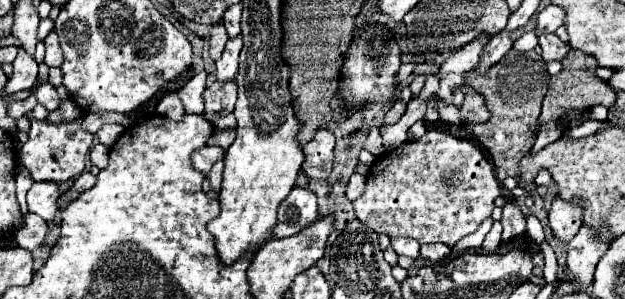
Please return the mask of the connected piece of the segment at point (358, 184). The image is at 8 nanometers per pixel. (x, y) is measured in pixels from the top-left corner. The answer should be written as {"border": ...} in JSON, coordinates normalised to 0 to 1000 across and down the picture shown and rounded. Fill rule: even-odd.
{"border":[[[563,582],[563,595],[560,595],[560,609],[557,609],[557,629],[554,629],[554,662],[557,669],[573,669],[579,649],[582,649],[582,635],[586,635],[586,589],[582,582]]]}

